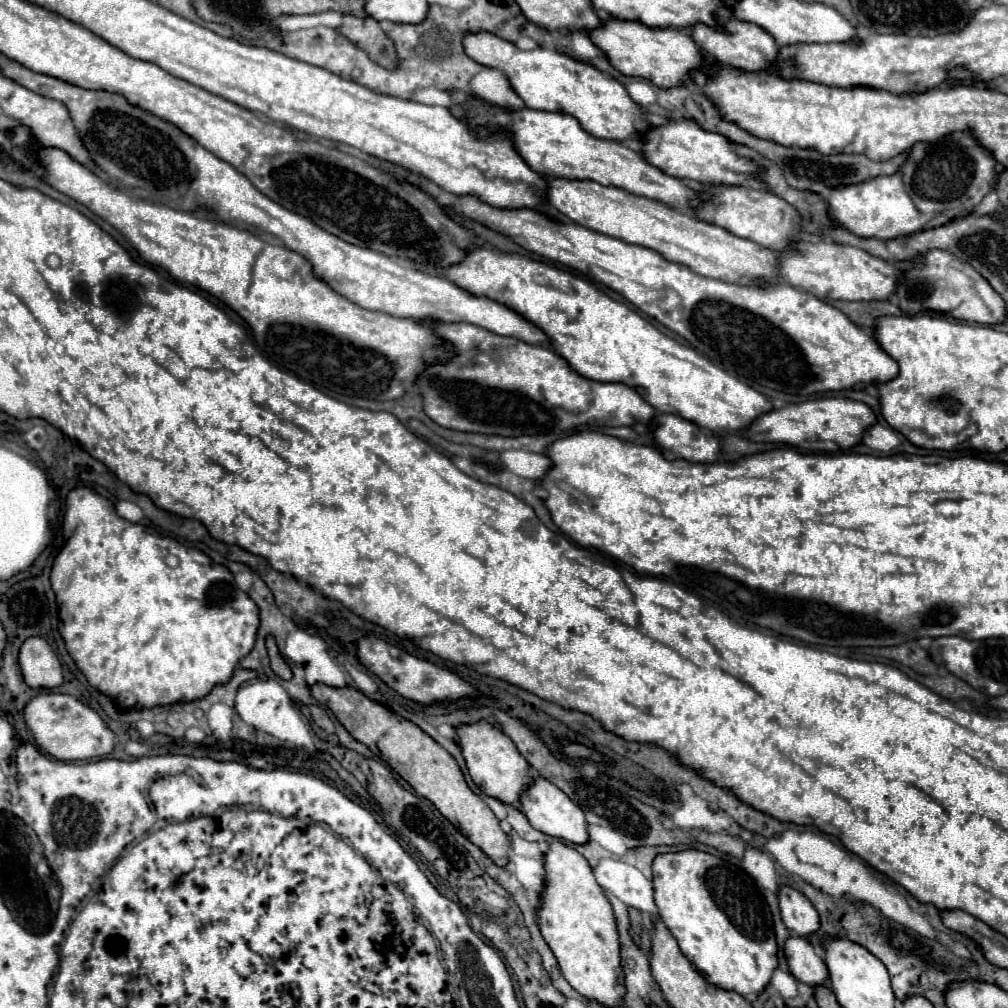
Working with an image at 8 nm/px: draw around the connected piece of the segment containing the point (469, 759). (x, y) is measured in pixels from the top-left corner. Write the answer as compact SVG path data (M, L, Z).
M480 720L472 726L458 726L458 744L462 748L466 766L470 770L470 776L474 784L488 796L500 800L502 804L518 804L520 796L528 790L528 786L534 782L534 776L530 772L530 764L526 758L516 750L514 742L500 730L496 730L492 724Z

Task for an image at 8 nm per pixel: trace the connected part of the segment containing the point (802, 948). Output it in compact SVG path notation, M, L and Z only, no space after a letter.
M798 936L788 938L784 944L784 954L788 960L790 972L796 976L798 982L804 982L812 988L826 984L828 966L814 952L812 944L806 938L798 938Z

